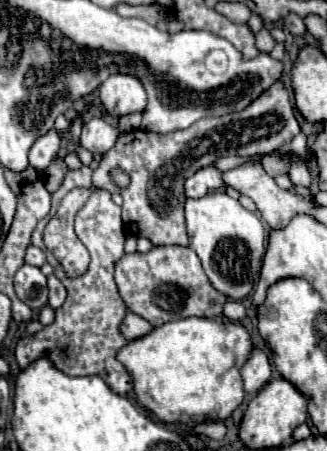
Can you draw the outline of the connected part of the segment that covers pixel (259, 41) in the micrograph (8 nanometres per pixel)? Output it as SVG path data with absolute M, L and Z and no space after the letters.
M262 28L258 34L256 34L256 48L258 48L258 52L270 52L272 48L274 48L274 38L270 36L270 32L268 32L268 28Z

